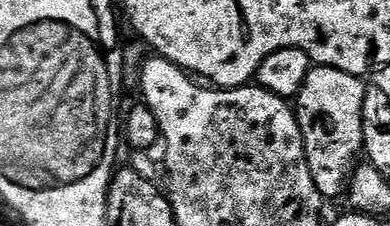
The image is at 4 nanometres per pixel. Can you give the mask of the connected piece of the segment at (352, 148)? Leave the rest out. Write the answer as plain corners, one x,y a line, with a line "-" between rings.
310,67
307,78
295,98
295,111
311,178
326,201
346,195
355,171
353,159
365,147
365,86
366,81
343,70

